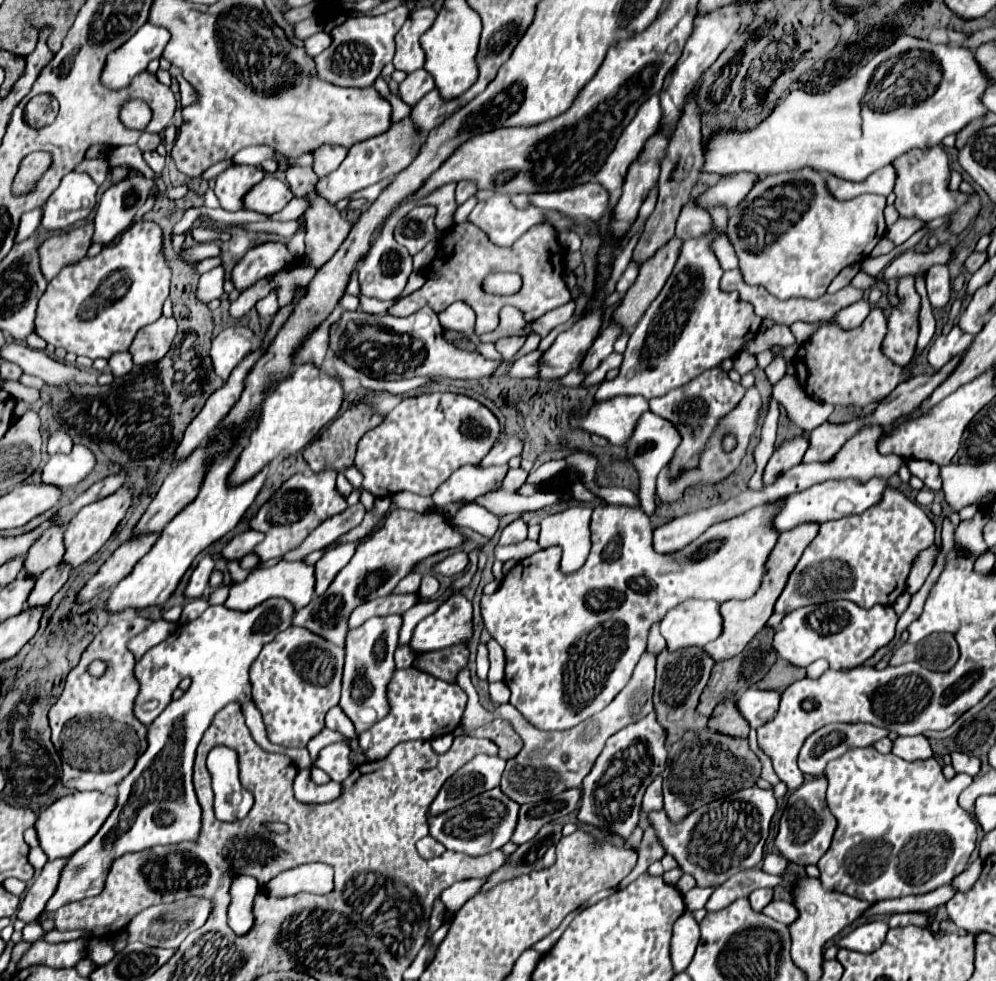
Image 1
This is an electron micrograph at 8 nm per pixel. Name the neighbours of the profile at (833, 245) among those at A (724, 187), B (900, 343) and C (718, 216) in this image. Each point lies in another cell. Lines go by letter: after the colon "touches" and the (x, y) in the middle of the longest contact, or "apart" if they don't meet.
A: touches (745, 196)
B: apart
C: touches (727, 221)

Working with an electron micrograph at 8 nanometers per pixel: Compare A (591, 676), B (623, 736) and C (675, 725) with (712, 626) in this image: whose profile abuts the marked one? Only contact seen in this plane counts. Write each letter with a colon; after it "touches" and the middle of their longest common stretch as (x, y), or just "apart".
A: touches (686, 599)
B: apart
C: touches (685, 646)

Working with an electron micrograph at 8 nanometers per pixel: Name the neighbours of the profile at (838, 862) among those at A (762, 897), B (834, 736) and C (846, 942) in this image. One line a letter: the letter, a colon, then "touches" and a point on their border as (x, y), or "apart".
A: apart
B: touches (843, 754)
C: apart

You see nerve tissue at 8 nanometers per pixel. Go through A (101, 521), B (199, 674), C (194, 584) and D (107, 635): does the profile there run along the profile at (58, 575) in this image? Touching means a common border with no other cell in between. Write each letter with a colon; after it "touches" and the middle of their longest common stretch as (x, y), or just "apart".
A: touches (68, 564)
B: apart
C: apart
D: apart

